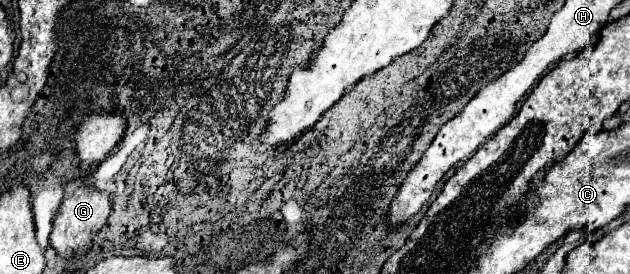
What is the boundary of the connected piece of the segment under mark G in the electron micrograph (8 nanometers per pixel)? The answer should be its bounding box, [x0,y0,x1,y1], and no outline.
[50,184,112,256]

